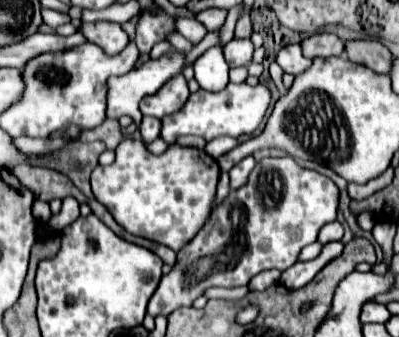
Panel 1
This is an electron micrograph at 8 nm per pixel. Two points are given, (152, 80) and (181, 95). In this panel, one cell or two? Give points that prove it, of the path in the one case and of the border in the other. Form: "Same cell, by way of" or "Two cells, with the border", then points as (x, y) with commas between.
Two cells, with the border (143, 117), (140, 110), (142, 100), (157, 95), (170, 80), (182, 75)

